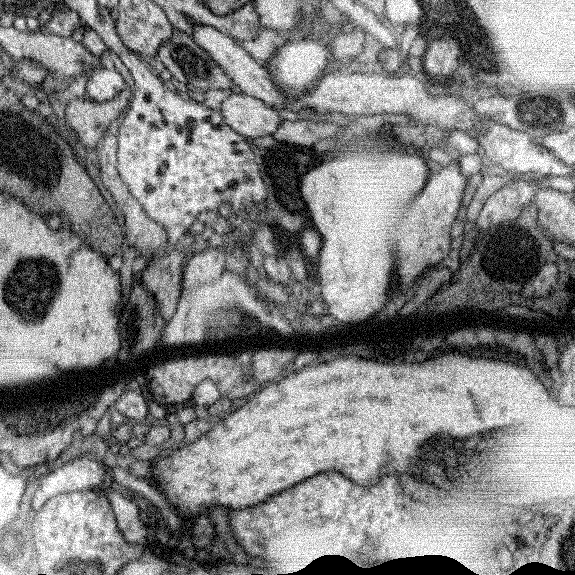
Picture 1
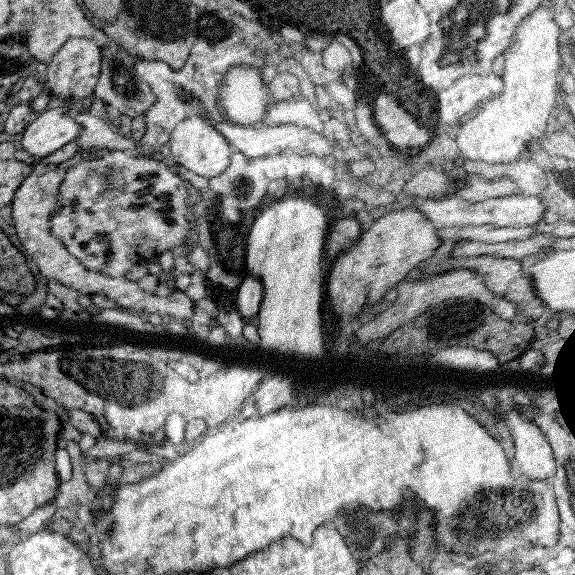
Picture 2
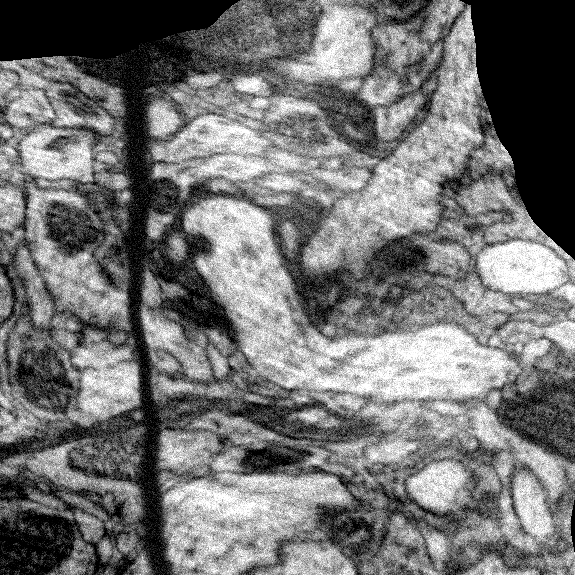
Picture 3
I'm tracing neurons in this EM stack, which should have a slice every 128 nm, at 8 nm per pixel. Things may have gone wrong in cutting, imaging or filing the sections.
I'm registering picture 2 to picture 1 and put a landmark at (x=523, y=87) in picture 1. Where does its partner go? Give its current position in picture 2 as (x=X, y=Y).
(x=481, y=153)

